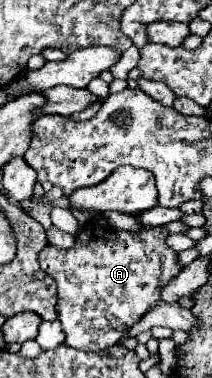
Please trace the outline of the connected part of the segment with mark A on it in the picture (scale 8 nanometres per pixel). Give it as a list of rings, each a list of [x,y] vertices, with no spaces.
[[[85,223],[75,245],[59,251],[47,245],[39,253],[41,269],[57,281],[57,315],[65,329],[65,345],[81,351],[113,347],[141,317],[161,301],[161,289],[183,269],[177,251],[167,247],[165,227],[143,227],[137,233]]]

